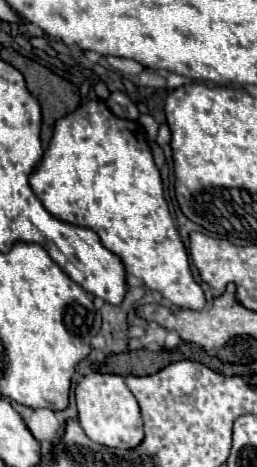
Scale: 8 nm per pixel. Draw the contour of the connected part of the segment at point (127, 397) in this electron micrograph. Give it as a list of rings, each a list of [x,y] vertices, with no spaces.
[[[89,373],[85,375],[75,387],[75,401],[77,401],[77,419],[87,433],[87,437],[105,447],[117,449],[131,449],[141,443],[143,439],[143,423],[139,415],[139,405],[125,385],[125,379],[119,375],[109,373]]]

